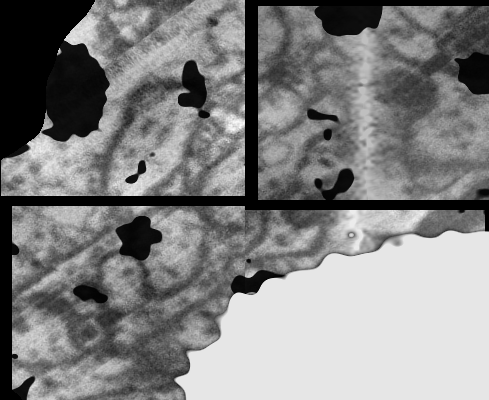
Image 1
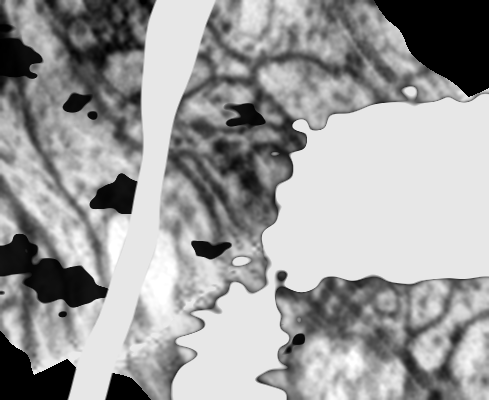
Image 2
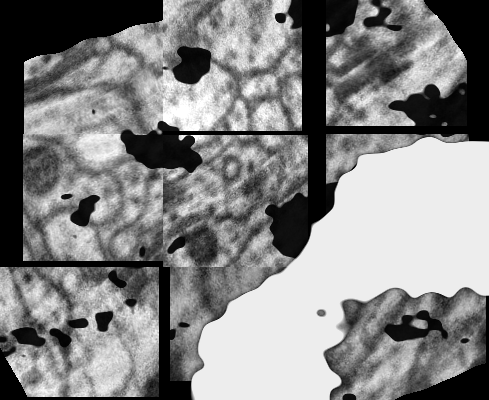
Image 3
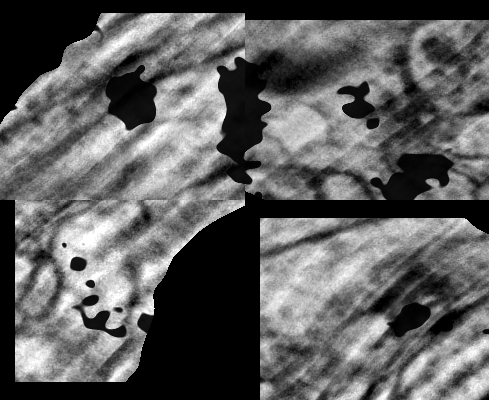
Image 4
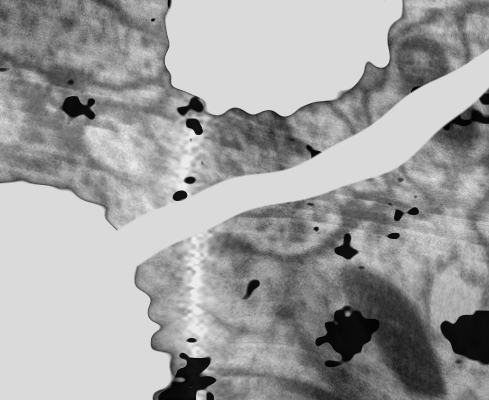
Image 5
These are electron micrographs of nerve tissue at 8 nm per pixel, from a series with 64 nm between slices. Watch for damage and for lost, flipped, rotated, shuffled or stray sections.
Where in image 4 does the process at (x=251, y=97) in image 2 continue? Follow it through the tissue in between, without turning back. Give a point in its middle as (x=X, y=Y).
(x=343, y=393)

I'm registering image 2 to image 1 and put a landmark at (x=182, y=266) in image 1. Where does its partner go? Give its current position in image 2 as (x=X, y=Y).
(x=189, y=116)

